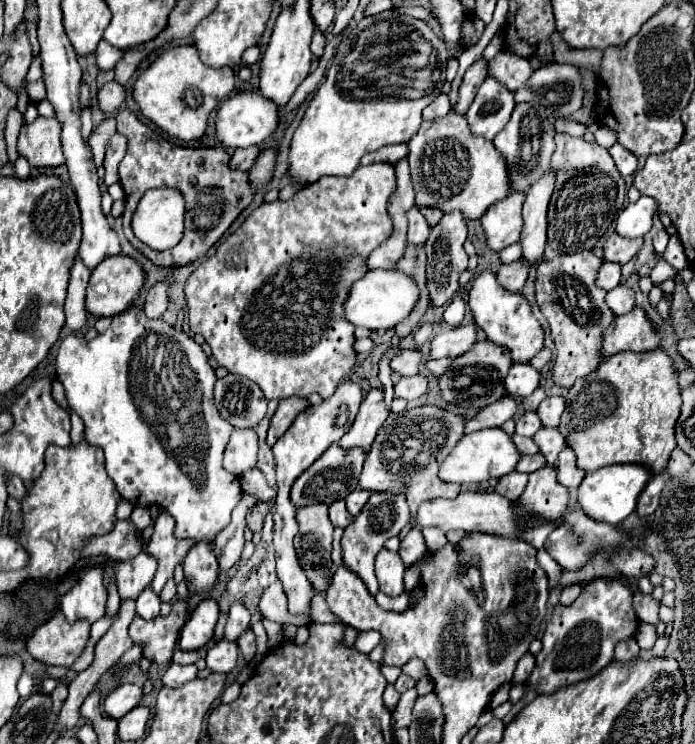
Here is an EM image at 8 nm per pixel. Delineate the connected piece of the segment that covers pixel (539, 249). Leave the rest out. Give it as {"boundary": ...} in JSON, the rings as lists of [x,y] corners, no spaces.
{"boundary":[[[548,171],[532,189],[526,193],[526,207],[522,209],[524,227],[520,233],[522,261],[534,267],[546,247],[546,213],[552,197],[552,173]]]}

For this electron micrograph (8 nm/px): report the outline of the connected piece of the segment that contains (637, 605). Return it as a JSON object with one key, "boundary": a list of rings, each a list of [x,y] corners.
{"boundary":[[[640,591],[634,593],[634,609],[636,609],[636,615],[638,615],[640,621],[650,623],[650,625],[656,627],[660,623],[658,607],[660,607],[660,603],[656,603],[652,599],[652,595],[642,595]]]}

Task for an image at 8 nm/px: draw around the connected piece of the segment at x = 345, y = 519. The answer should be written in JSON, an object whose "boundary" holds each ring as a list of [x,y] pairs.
{"boundary":[[[334,501],[334,503],[330,505],[330,521],[332,521],[332,525],[336,525],[336,527],[348,527],[348,525],[354,521],[354,517],[348,513],[344,501]]]}

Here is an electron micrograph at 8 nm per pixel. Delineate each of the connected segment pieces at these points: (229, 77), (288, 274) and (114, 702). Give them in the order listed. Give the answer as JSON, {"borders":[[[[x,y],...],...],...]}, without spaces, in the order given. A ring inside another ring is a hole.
{"borders":[[[[180,45],[166,49],[158,59],[140,73],[134,81],[134,101],[140,107],[140,113],[156,123],[170,137],[192,141],[204,135],[208,115],[218,107],[222,99],[234,89],[234,71],[232,69],[214,69],[200,61],[194,45]]],[[[374,163],[374,165],[362,165],[356,169],[356,173],[352,177],[324,177],[312,185],[306,185],[304,189],[300,189],[292,199],[288,201],[274,201],[274,203],[262,203],[258,209],[254,209],[250,213],[250,217],[242,223],[242,227],[232,233],[216,251],[216,255],[212,255],[208,261],[204,261],[186,281],[186,303],[188,303],[188,325],[192,329],[192,333],[200,333],[204,335],[206,343],[212,347],[212,355],[218,359],[220,367],[226,367],[230,373],[238,373],[254,383],[260,385],[260,389],[264,391],[266,399],[284,399],[284,397],[308,397],[312,393],[320,393],[324,399],[328,399],[338,383],[350,375],[354,363],[356,363],[356,351],[354,351],[354,325],[348,323],[344,319],[344,301],[348,297],[348,289],[352,287],[352,283],[362,277],[368,269],[364,265],[366,255],[370,255],[372,249],[376,249],[382,241],[386,241],[392,233],[392,221],[388,217],[386,205],[388,205],[388,197],[392,193],[396,185],[396,175],[394,175],[394,167],[390,163]],[[318,233],[328,233],[328,239],[324,243],[324,247],[320,249],[320,245],[308,245],[306,241],[318,241]],[[336,235],[346,235],[350,237],[350,243],[342,243],[336,245],[334,237]],[[348,245],[362,245],[362,257],[346,257],[346,255],[354,255],[354,251]]],[[[122,683],[112,693],[106,695],[106,699],[104,699],[104,711],[110,717],[120,719],[120,717],[124,717],[128,711],[132,711],[140,703],[140,697],[142,697],[142,689],[138,685]]]]}

